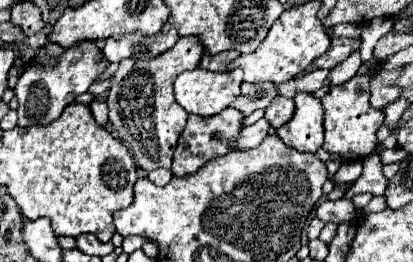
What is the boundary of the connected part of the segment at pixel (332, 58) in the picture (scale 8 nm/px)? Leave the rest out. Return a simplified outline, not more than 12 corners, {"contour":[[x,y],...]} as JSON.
{"contour":[[333,38],[325,56],[313,60],[315,68],[333,68],[351,52],[361,40]]}

